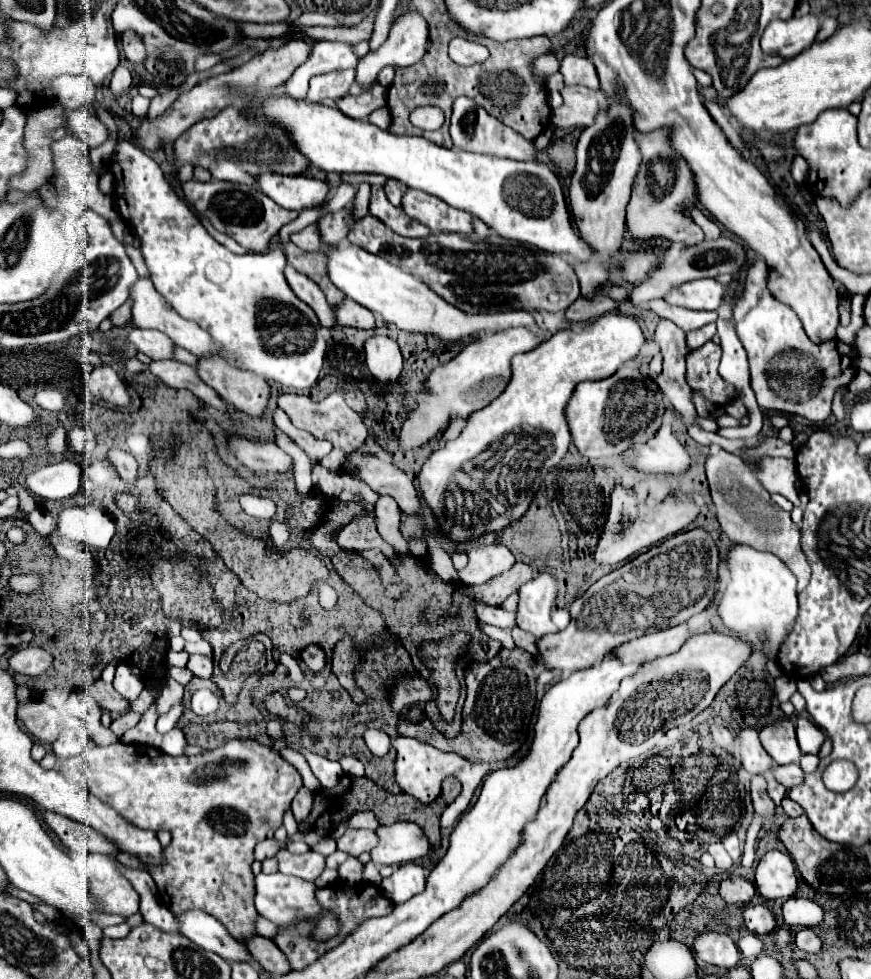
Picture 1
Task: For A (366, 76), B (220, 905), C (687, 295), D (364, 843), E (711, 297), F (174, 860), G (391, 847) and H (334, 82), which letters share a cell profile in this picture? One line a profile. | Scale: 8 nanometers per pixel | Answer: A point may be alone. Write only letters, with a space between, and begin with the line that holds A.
A
B F
C E
D
G
H

